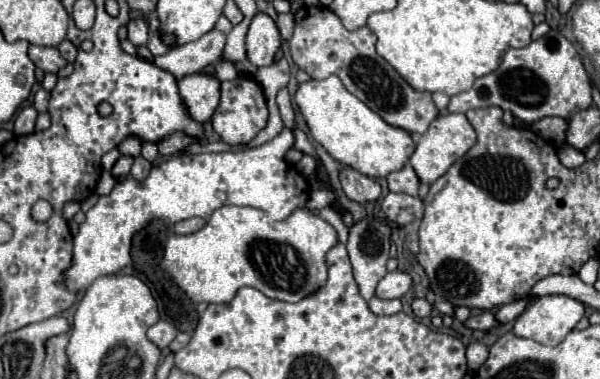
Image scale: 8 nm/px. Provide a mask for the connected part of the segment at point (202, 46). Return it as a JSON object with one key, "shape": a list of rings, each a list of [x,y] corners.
{"shape":[[[211,30],[195,42],[177,46],[167,54],[157,56],[153,64],[171,72],[175,80],[181,80],[183,76],[197,74],[207,64],[215,64],[223,54],[223,46],[225,36],[221,36],[219,30]]]}

